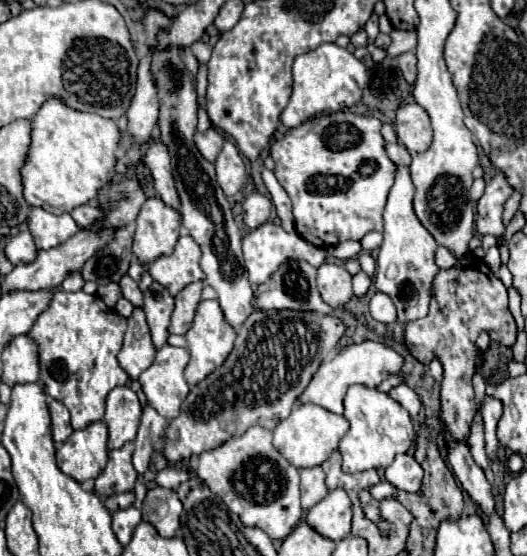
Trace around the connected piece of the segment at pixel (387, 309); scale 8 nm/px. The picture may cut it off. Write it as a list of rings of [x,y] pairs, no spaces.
[[[377,292],[371,302],[369,302],[369,310],[371,310],[371,316],[377,320],[377,322],[383,322],[383,324],[391,324],[397,320],[397,310],[395,310],[395,304],[393,300],[383,294],[383,292]]]

